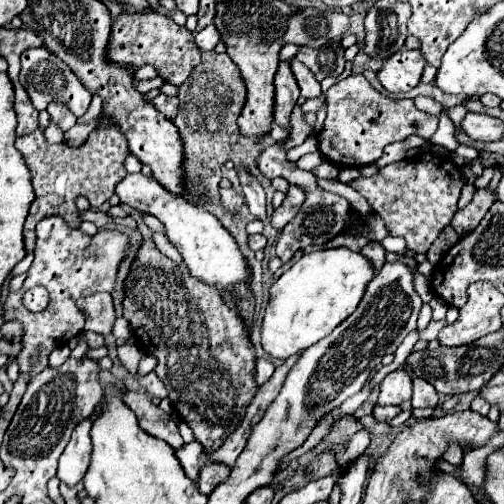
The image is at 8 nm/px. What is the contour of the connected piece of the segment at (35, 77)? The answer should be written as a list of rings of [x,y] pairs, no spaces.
[[[45,46],[39,48],[29,48],[25,50],[25,54],[21,54],[21,72],[19,72],[19,82],[21,86],[25,86],[33,106],[37,110],[45,110],[49,106],[49,102],[65,102],[65,106],[69,106],[69,110],[81,118],[91,102],[91,94],[85,90],[85,86],[81,86],[81,82],[77,80],[77,76],[63,66],[63,62],[57,60],[57,68],[51,70],[49,74],[43,74],[43,56],[53,56],[49,54],[49,50],[45,50]]]

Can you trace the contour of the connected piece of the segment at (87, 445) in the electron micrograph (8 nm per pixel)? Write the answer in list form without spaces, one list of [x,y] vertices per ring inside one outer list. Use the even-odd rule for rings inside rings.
[[[83,420],[75,426],[73,436],[65,448],[65,452],[59,458],[57,476],[61,482],[65,482],[69,488],[73,488],[87,472],[89,466],[89,454],[91,454],[91,420]]]

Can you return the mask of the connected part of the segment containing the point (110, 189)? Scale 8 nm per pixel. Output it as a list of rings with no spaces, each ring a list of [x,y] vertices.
[[[107,122],[105,126],[93,130],[81,148],[71,148],[63,142],[47,144],[43,138],[43,130],[35,130],[33,134],[19,136],[15,140],[15,148],[25,158],[25,164],[31,172],[31,184],[35,190],[35,200],[29,208],[29,216],[23,226],[25,252],[33,252],[35,248],[35,224],[41,218],[59,216],[69,226],[77,228],[81,220],[77,218],[79,210],[75,208],[75,198],[87,196],[91,206],[99,208],[103,202],[107,202],[113,196],[115,184],[127,174],[123,168],[123,160],[129,154],[129,148],[125,136],[117,130],[117,126],[113,126],[113,122]]]

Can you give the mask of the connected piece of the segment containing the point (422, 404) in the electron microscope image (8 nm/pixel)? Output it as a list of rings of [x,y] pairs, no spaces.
[[[413,378],[413,408],[435,408],[439,404],[439,394],[433,386],[421,378]]]

